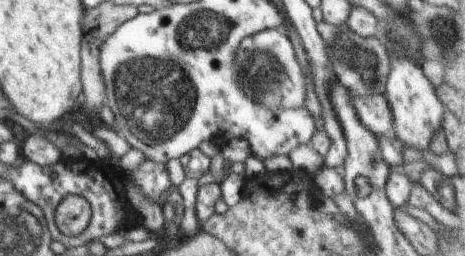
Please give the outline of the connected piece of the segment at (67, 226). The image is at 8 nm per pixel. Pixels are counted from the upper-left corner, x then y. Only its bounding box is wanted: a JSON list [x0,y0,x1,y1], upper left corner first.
[55,194,91,236]

